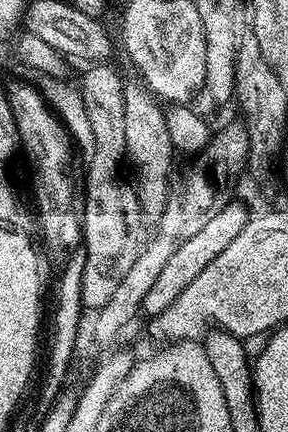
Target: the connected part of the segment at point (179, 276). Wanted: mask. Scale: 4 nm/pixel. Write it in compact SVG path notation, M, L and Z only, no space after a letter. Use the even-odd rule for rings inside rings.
M235 199L228 200L227 205L217 211L217 216L203 230L195 232L190 240L186 240L170 256L169 263L162 268L161 275L145 296L142 312L148 318L153 318L168 309L177 299L177 295L181 295L181 291L185 291L185 287L189 287L189 283L193 283L193 279L197 279L197 275L201 275L201 271L205 271L205 267L209 267L209 263L213 263L213 259L217 259L217 255L221 255L221 251L225 251L229 243L233 243L233 238L244 229L247 220L249 212L247 213L246 207Z

